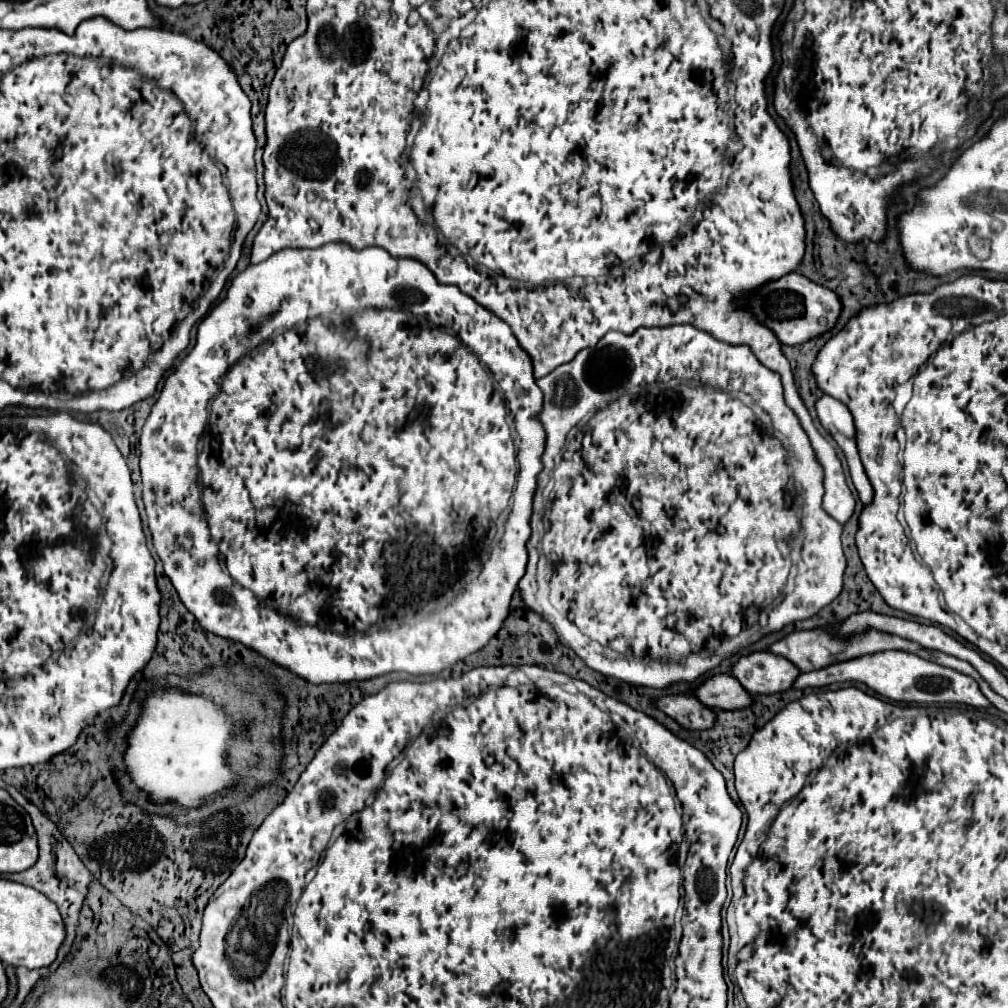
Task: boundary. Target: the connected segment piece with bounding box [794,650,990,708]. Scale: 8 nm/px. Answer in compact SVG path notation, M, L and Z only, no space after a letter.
M886 650L886 652L874 652L866 654L854 660L830 664L826 668L804 672L798 676L798 682L794 682L794 688L820 688L830 686L836 682L862 682L880 696L886 696L894 702L918 702L918 704L940 704L940 702L952 702L952 704L968 704L976 708L988 708L990 702L986 696L980 694L980 688L974 678L956 672L952 668L940 666L936 662L924 660L910 652L900 650Z

